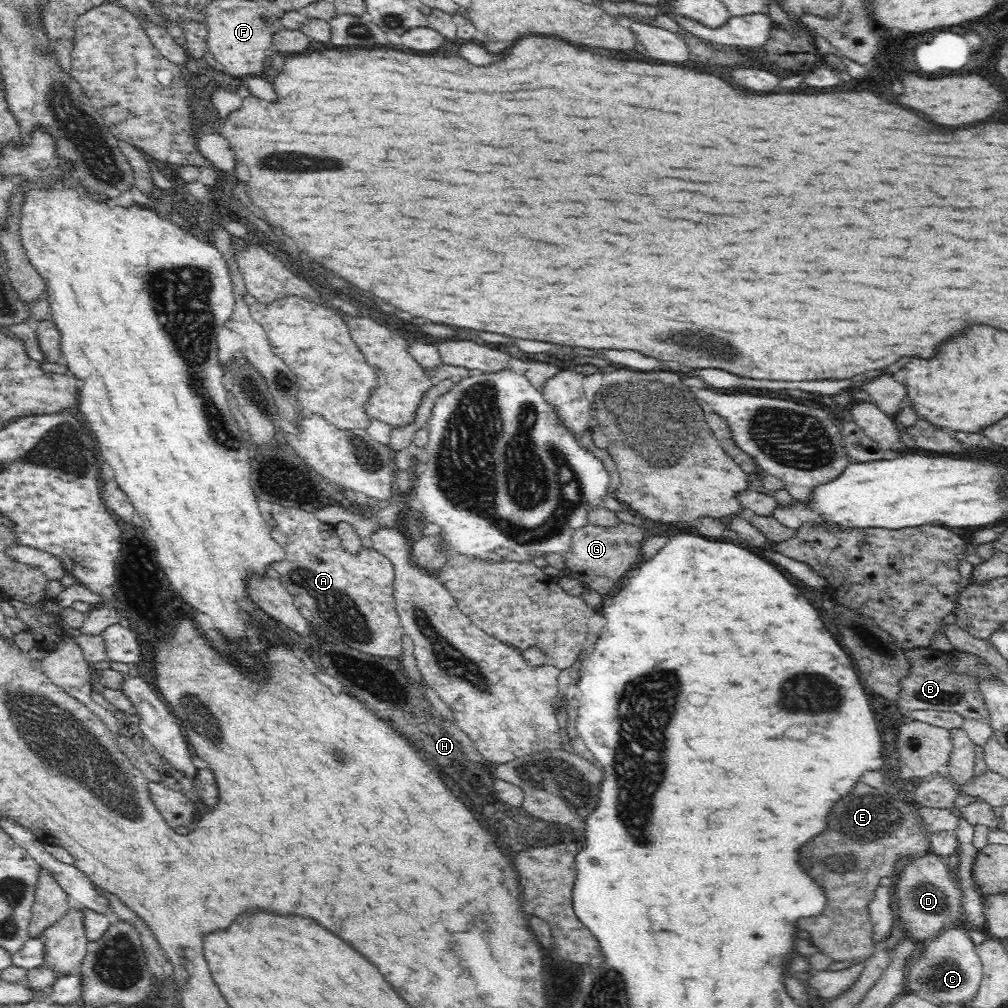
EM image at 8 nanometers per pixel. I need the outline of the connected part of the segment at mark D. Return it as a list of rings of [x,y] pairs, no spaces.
[[[927,852],[915,856],[894,877],[893,890],[897,896],[896,920],[902,923],[905,937],[921,945],[958,920],[964,919],[960,888],[955,884],[949,865],[943,858]]]

